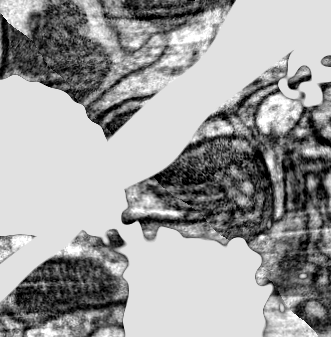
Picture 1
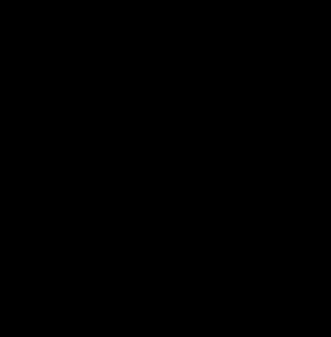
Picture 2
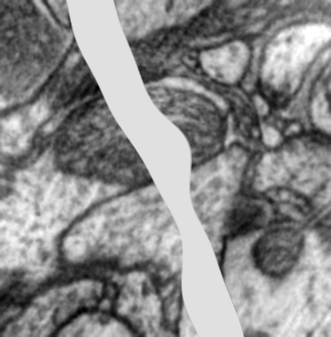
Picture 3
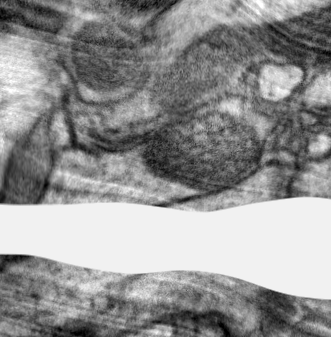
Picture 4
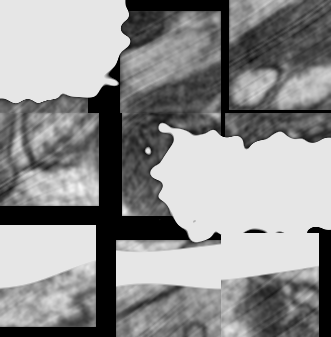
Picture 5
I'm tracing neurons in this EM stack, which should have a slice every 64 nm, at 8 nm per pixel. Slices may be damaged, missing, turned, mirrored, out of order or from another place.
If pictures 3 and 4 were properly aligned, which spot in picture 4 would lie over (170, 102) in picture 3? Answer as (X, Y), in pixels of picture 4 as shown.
(220, 132)

